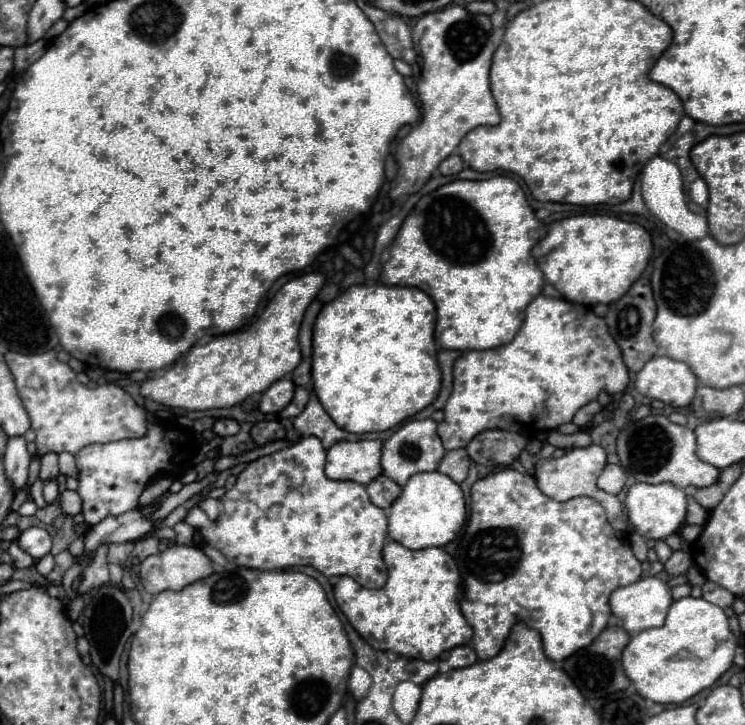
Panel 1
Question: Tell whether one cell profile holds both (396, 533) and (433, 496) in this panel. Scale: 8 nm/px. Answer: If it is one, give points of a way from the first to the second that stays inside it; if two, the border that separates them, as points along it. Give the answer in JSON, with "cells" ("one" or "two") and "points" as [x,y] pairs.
{"cells":"one","points":[[429,516]]}

